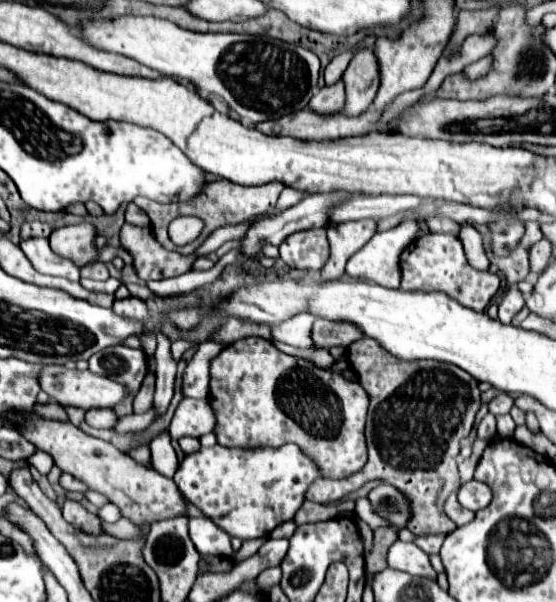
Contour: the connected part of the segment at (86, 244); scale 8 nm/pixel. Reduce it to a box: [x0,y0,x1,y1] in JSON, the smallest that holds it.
[50,223,96,267]

